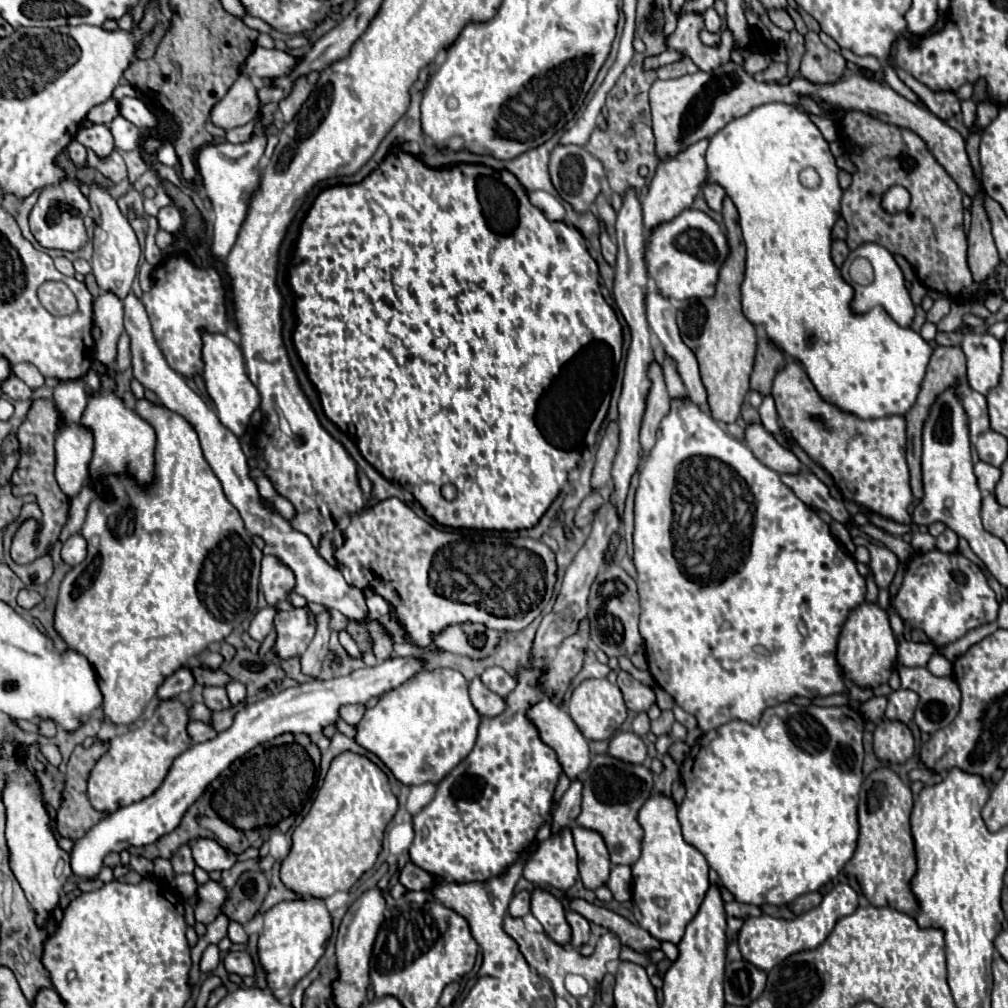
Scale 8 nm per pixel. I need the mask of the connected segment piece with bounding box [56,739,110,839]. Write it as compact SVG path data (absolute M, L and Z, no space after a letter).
M96 739L90 749L84 749L82 745L78 745L74 749L74 753L68 761L68 769L66 769L66 787L64 787L64 793L62 793L64 803L62 803L62 809L56 815L56 829L62 837L80 839L82 835L86 835L86 831L90 831L90 827L94 827L94 823L98 823L100 819L110 815L106 811L94 811L94 807L90 807L90 799L86 795L86 783L88 783L90 771L106 751L108 751L108 741L102 741L102 739Z

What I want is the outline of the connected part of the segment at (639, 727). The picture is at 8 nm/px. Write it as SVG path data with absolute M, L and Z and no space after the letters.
M638 713L636 719L632 721L632 731L638 735L638 737L646 737L646 733L650 731L650 719L646 713Z

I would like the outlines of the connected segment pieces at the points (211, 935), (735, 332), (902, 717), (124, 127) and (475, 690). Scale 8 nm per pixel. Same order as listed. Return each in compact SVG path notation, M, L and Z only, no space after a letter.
M218 915L208 927L206 927L206 933L204 933L204 937L198 937L198 941L196 941L196 945L192 947L192 971L190 971L190 983L192 985L196 985L198 983L198 979L200 979L200 971L198 971L198 961L200 961L200 957L202 957L202 953L204 953L204 949L208 947L208 945L216 945L216 943L220 943L220 939L224 939L226 937L226 931L228 931L228 923L230 923L230 919L226 919L226 915Z
M728 197L724 199L722 217L726 225L730 255L722 265L718 285L716 285L716 295L708 299L684 301L678 311L678 327L682 333L682 341L694 351L698 359L702 383L708 391L708 405L710 405L712 417L724 423L734 423L740 415L744 395L750 389L748 379L752 373L754 353L756 353L756 329L740 309L740 283L744 277L746 249L744 249L742 233L738 225L738 211Z
M898 689L888 695L888 707L886 707L886 719L910 723L914 719L914 711L918 707L918 695L908 689Z
M120 115L108 127L110 127L110 133L114 137L114 145L122 151L138 149L138 145L142 143L142 131L138 131L138 127L134 127L130 121L126 121Z
M476 677L472 683L470 683L470 699L472 699L472 705L476 707L476 711L480 715L500 715L504 711L504 699L496 693L492 693L490 689L486 689L480 681L480 677Z

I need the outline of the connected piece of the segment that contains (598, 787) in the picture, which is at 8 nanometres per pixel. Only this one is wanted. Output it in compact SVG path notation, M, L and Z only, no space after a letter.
M596 755L590 767L582 773L582 811L576 817L576 825L592 829L604 837L614 865L634 865L640 857L642 827L636 821L638 809L652 795L652 773L646 765L630 765L610 755Z

